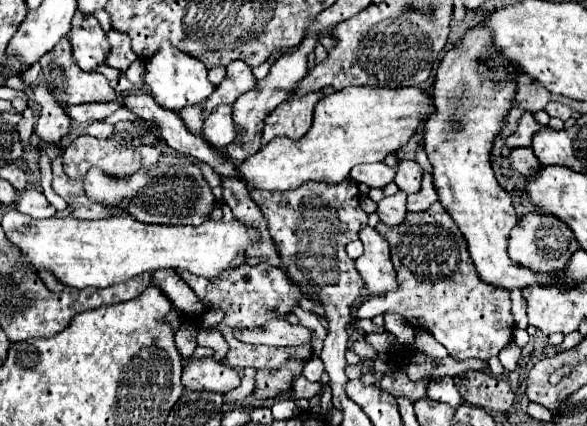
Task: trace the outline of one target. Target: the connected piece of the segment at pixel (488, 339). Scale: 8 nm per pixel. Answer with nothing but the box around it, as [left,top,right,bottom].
[357,201,515,359]

